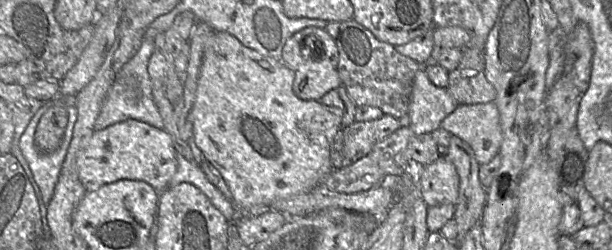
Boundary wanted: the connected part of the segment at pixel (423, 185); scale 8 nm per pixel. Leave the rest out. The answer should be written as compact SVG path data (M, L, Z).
M445 156L414 171L420 195L428 207L445 203L456 204L459 176L454 164Z

